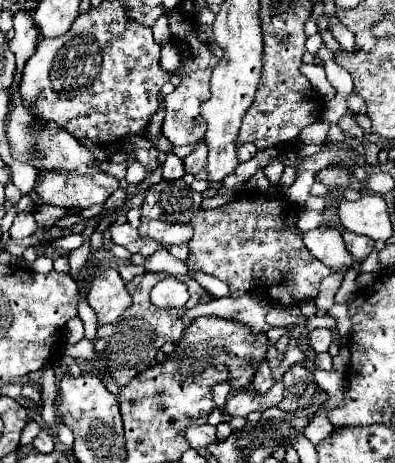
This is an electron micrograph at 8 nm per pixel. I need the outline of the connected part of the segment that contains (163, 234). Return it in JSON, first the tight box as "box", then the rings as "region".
{"box":[138,221,192,247],"region":[[[142,221],[138,231],[142,237],[150,237],[150,239],[162,243],[164,247],[188,243],[188,239],[192,237],[190,225],[170,225],[170,223],[162,223],[162,221]]]}

